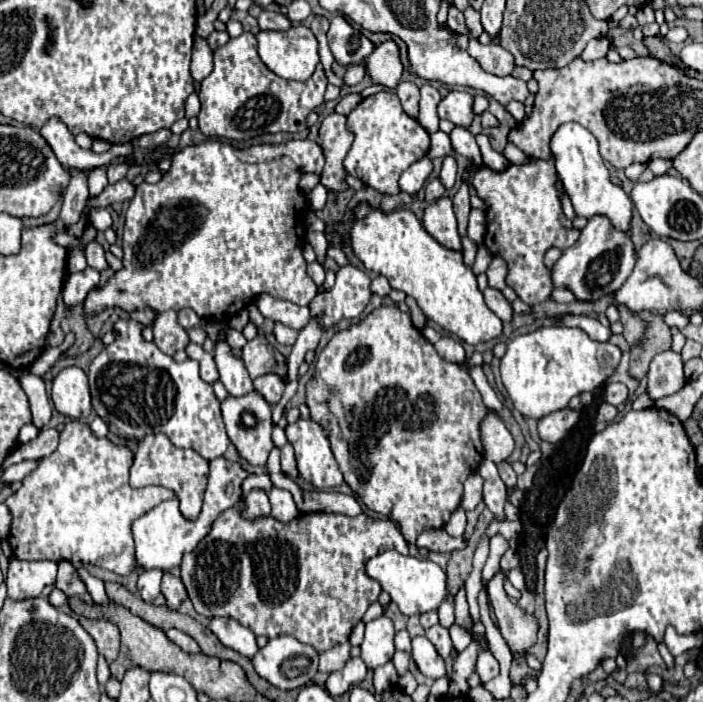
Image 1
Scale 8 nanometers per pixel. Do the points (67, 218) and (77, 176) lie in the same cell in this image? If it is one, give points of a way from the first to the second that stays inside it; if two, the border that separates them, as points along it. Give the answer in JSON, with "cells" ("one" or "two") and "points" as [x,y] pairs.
{"cells":"one","points":[[69,197]]}

